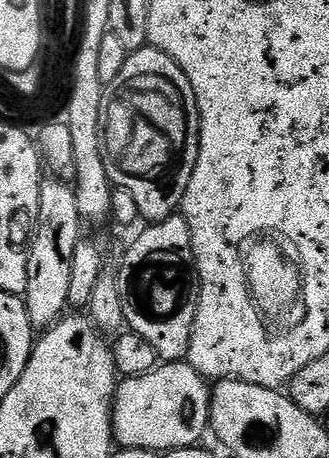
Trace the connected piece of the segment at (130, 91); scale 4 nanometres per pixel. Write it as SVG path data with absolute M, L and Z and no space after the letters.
M150 45L142 47L139 51L130 52L125 61L125 69L121 69L121 73L117 73L117 77L113 77L113 81L106 84L101 101L101 125L99 127L103 130L105 173L109 173L111 182L116 188L123 188L129 193L129 196L133 197L137 203L140 220L146 221L148 224L160 223L168 219L169 216L176 214L180 210L185 197L185 189L193 177L193 169L197 165L197 157L199 156L199 110L197 109L197 101L193 93L193 85L189 85L189 77L185 77L185 73L177 65L177 61L173 61L173 57L161 53L157 48Z

